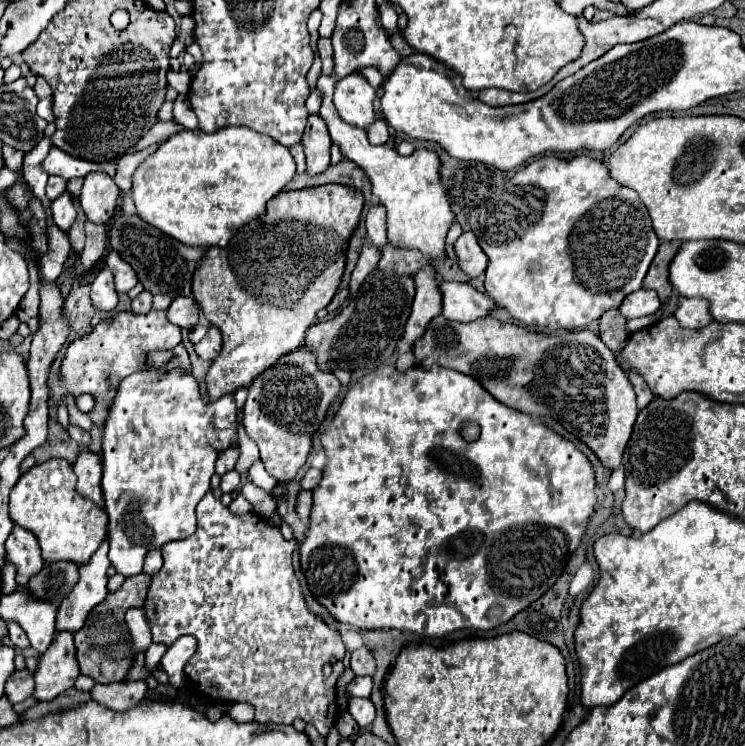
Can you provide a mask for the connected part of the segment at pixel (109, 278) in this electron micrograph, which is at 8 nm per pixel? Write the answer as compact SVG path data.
M102 269L92 283L92 303L98 311L110 311L118 303L118 293L114 289L114 275Z

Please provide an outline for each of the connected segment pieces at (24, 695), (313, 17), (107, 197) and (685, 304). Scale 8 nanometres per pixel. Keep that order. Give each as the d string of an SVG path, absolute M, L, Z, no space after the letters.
M28 669L16 671L6 683L6 697L10 699L10 703L20 703L32 697L32 693L34 693L34 675Z
M316 9L310 15L310 17L308 19L308 23L307 23L308 31L310 34L310 46L314 53L316 52L317 41L320 37L318 34L318 28L320 26L322 17L323 17L323 15L322 15L321 11L319 9Z
M88 173L80 191L80 207L92 223L108 223L114 215L120 189L108 173Z
M680 297L680 307L674 313L678 323L686 329L704 329L712 323L712 315L708 311L708 301L704 299L686 299Z

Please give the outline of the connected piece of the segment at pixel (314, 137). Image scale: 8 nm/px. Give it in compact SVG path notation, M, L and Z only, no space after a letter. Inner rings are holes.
M310 115L304 135L302 135L302 145L306 153L306 173L308 175L318 175L324 173L330 165L330 135L320 121L318 115Z

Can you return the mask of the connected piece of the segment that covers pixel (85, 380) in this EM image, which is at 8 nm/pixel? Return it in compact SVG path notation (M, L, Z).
M148 311L146 315L136 315L136 313L114 313L112 317L100 321L88 335L74 339L68 347L66 347L66 355L60 367L60 385L72 395L72 399L76 401L76 397L80 397L82 393L88 393L94 397L94 409L88 411L86 415L92 419L94 425L104 427L110 403L116 397L116 389L120 385L120 381L132 373L138 371L148 371L154 369L146 363L146 355L152 351L160 351L160 349L174 349L180 343L180 327L172 325L166 319L166 311Z

